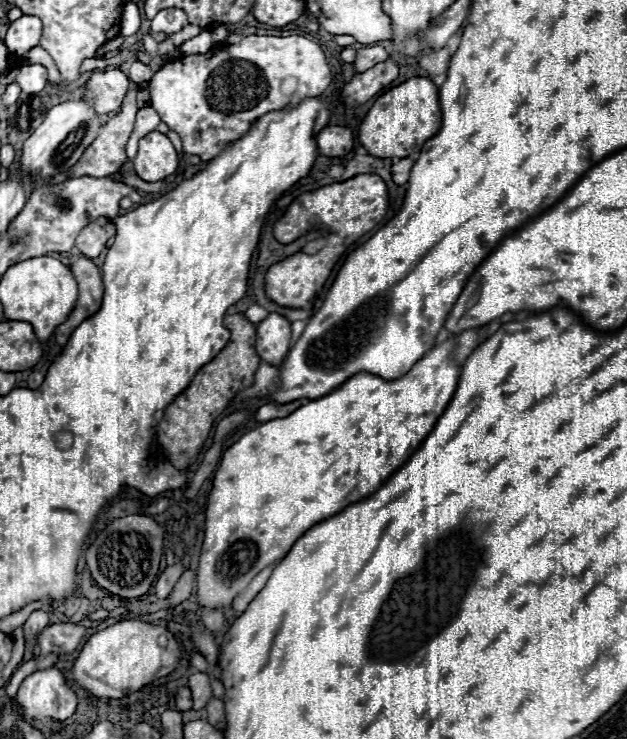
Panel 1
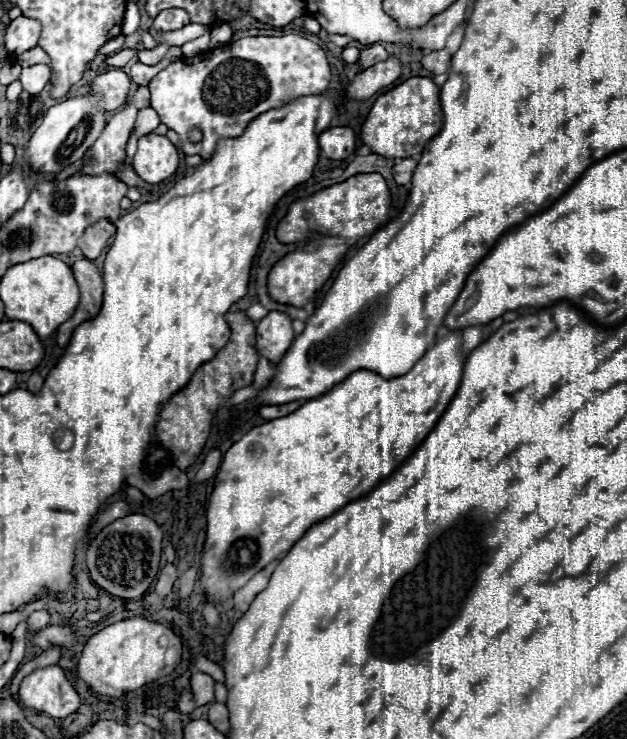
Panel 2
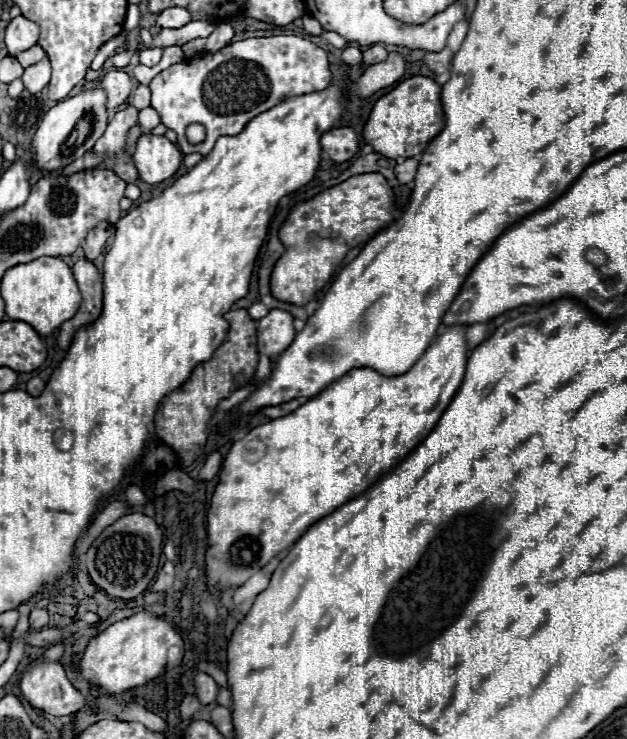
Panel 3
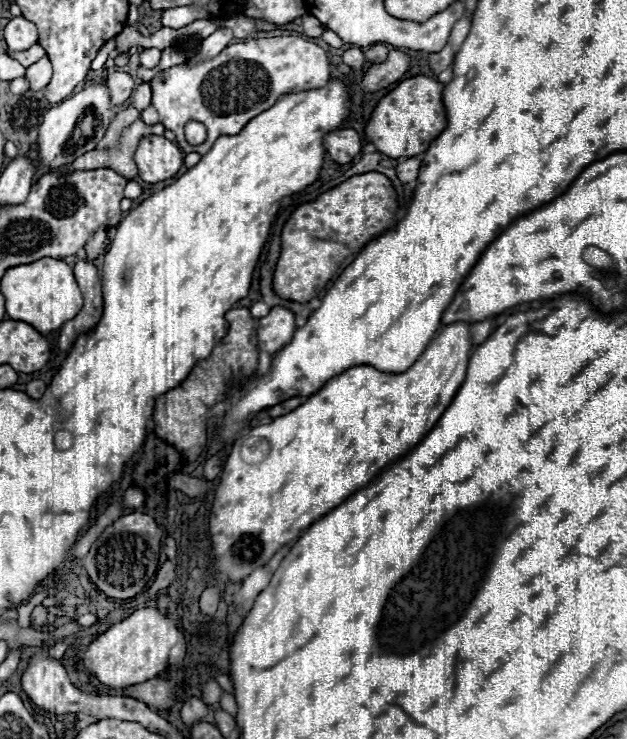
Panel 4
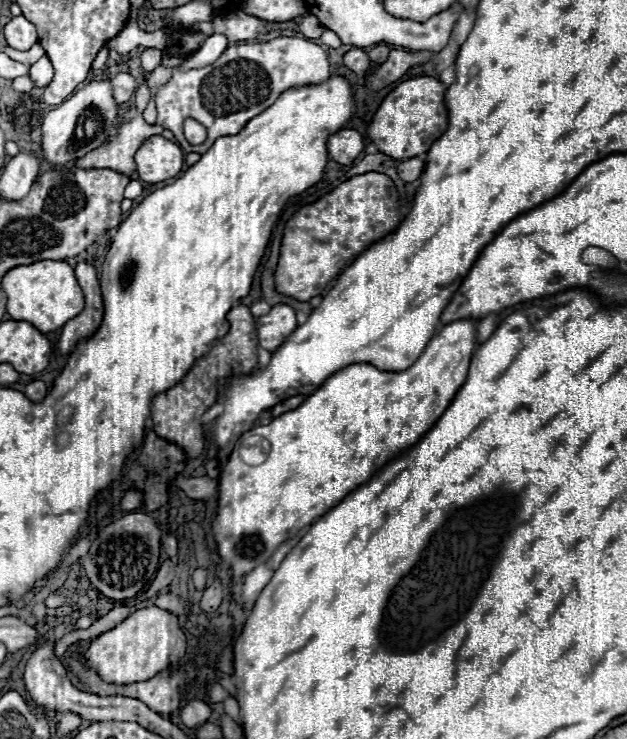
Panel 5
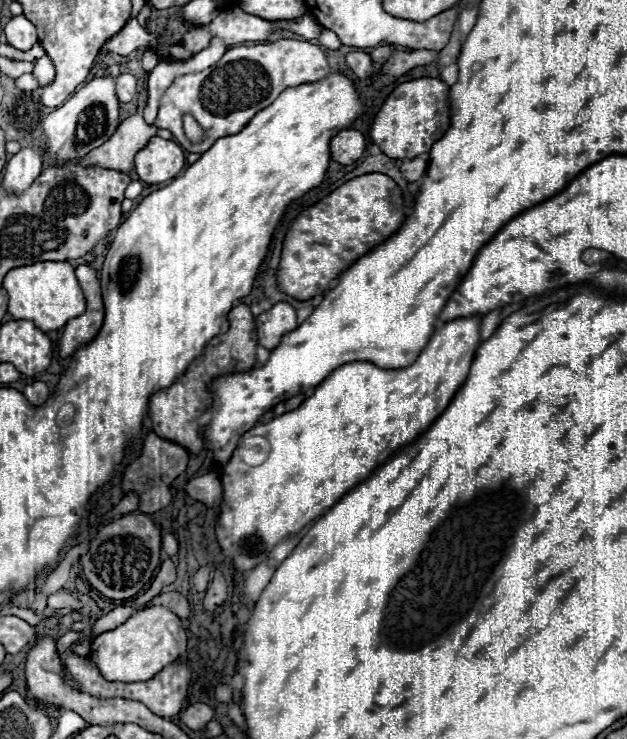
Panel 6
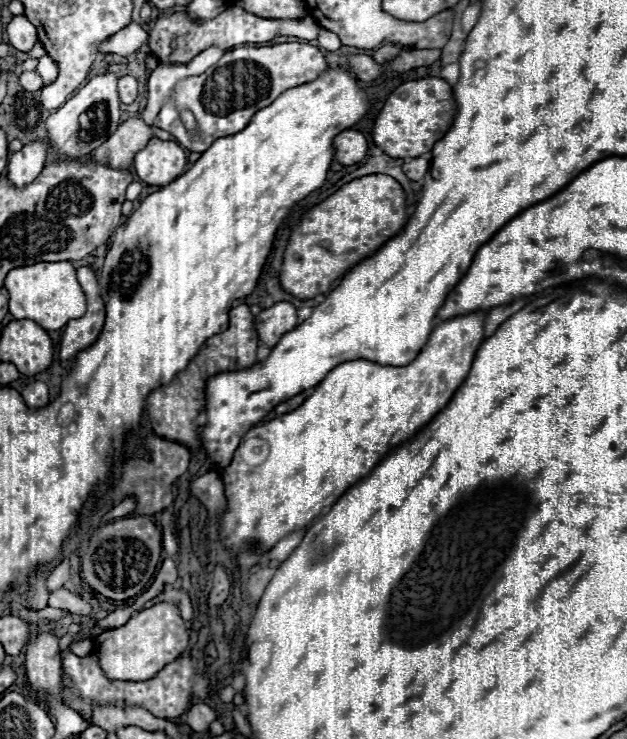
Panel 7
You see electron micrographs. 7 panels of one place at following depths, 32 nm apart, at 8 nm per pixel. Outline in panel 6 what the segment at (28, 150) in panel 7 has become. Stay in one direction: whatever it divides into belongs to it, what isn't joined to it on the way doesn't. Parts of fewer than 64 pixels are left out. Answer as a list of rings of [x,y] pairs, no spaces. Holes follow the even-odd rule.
[[[28,146],[16,152],[4,172],[4,188],[8,192],[24,192],[42,172],[42,162],[44,162],[44,148],[40,146]]]

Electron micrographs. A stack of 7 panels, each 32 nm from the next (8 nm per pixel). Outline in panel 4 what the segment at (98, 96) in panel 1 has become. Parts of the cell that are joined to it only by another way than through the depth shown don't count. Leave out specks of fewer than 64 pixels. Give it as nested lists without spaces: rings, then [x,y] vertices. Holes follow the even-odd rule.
[[[112,72],[112,74],[108,74],[106,84],[110,88],[110,98],[112,98],[114,106],[124,104],[132,96],[132,92],[136,88],[134,78],[130,74],[126,74],[126,72]]]

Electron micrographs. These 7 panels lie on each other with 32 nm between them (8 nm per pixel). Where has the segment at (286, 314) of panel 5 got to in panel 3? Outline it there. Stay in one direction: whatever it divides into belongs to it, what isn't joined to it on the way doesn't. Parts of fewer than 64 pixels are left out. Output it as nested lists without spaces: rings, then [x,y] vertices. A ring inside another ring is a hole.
[[[274,308],[268,316],[258,320],[258,352],[276,360],[278,354],[290,346],[294,334],[294,316],[286,310]]]

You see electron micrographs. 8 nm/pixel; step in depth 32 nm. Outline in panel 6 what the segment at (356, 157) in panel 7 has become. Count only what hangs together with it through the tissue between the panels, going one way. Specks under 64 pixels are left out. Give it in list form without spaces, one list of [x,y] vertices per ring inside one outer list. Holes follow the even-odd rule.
[[[342,130],[332,138],[330,148],[332,148],[332,158],[336,162],[354,164],[364,156],[366,140],[358,130]]]

